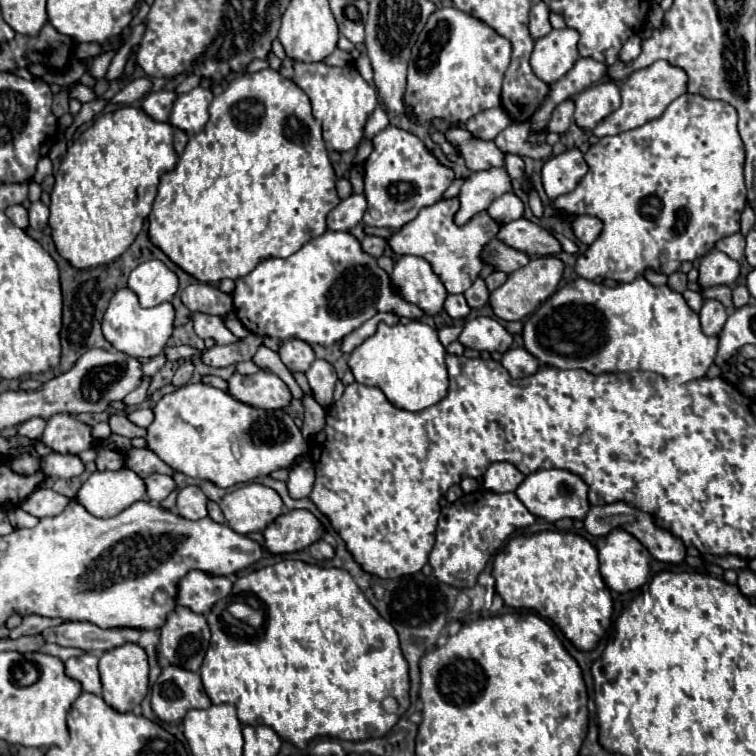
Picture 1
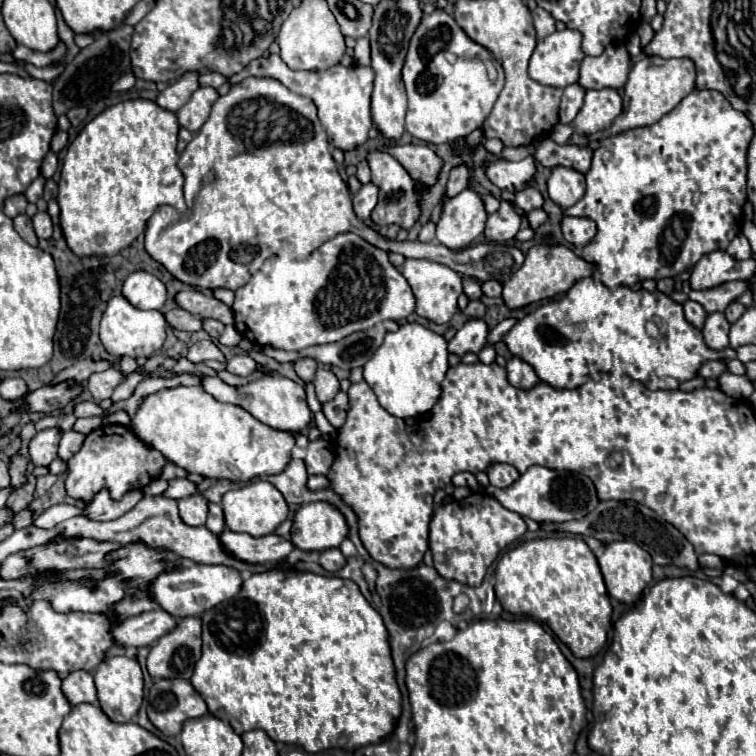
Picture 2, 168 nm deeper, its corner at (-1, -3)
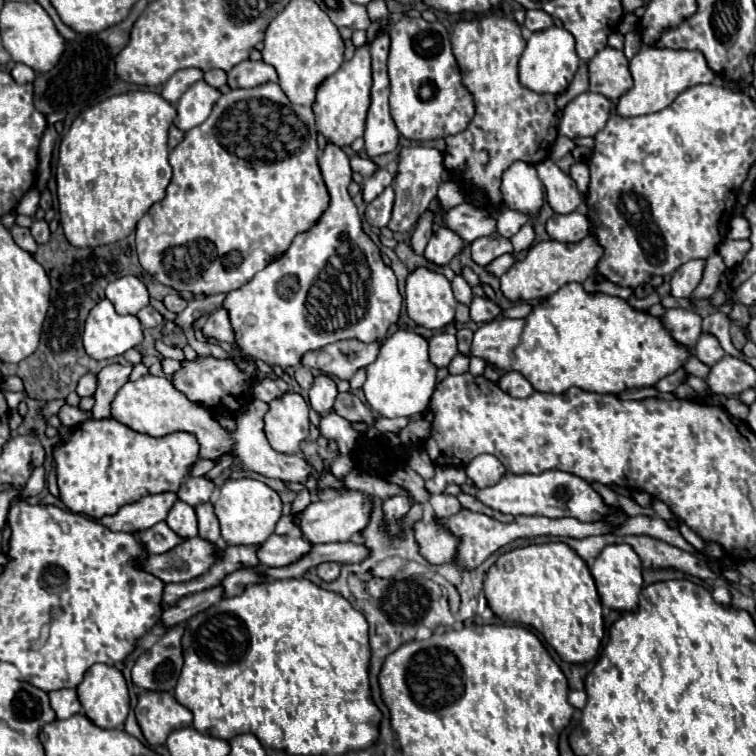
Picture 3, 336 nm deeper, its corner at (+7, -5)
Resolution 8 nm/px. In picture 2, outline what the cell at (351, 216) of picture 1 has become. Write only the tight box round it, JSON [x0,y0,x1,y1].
[352,183,378,221]

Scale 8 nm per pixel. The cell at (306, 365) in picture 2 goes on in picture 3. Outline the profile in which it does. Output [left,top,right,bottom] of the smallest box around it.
[294,367,314,389]

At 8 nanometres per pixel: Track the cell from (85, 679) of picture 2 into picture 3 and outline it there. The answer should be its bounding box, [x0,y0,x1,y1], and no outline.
[48,689,82,719]

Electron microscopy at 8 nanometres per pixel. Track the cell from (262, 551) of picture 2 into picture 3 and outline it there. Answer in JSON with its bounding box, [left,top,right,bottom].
[258,533,312,567]

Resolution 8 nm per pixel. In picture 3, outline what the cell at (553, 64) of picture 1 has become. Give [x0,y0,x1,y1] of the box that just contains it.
[520,27,580,95]

